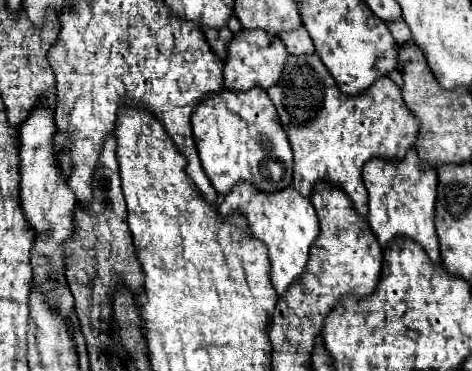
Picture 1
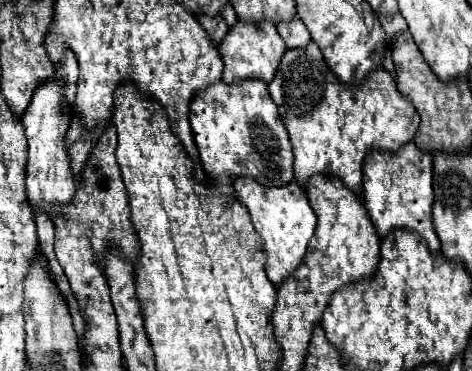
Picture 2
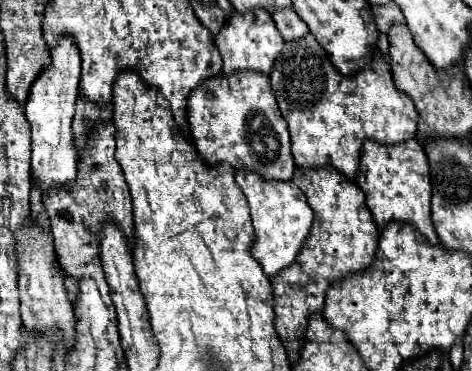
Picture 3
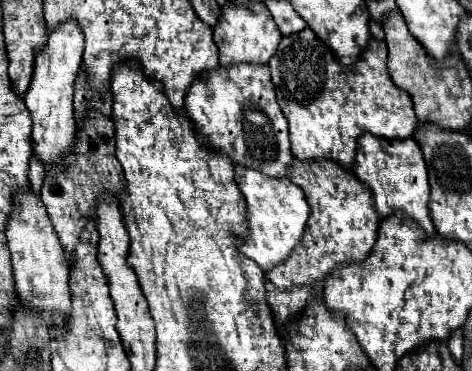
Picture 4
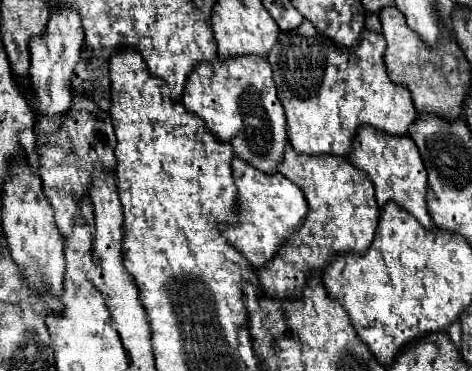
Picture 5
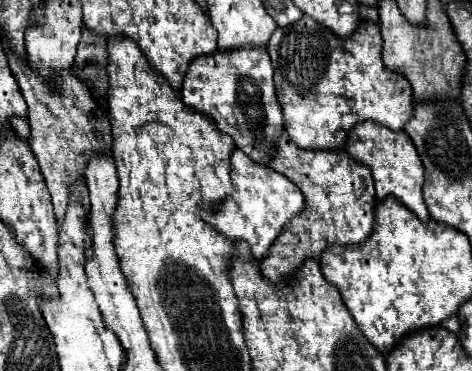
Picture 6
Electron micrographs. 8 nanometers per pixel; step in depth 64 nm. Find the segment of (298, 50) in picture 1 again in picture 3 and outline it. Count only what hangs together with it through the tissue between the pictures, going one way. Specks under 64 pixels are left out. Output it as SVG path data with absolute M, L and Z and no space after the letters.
M284 8L284 10L278 10L278 12L272 12L272 18L274 18L276 28L280 30L284 40L298 40L300 36L308 34L306 22L292 8Z

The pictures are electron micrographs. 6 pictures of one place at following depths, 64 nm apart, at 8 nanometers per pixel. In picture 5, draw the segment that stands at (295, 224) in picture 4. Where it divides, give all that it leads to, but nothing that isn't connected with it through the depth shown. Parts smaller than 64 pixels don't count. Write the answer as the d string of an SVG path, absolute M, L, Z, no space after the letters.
M232 158L232 176L234 184L238 188L238 202L236 202L236 212L238 212L238 222L236 224L222 224L220 232L226 236L226 240L244 254L244 258L254 266L260 268L272 256L278 252L280 244L288 240L292 230L300 226L306 218L308 206L302 190L290 182L282 174L266 174L246 160Z

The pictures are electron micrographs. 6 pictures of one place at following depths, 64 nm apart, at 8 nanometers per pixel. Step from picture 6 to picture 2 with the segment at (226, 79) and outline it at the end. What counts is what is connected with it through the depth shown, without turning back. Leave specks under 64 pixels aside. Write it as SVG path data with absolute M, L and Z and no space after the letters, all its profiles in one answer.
M244 80L244 82L216 82L198 90L190 104L190 126L194 132L194 142L200 154L200 162L204 172L210 178L220 178L222 174L230 174L232 178L238 176L254 176L260 184L268 186L282 186L294 180L294 158L290 148L290 138L286 126L278 116L278 108L268 92L268 84L260 80Z

